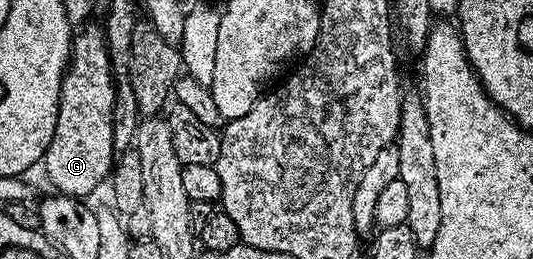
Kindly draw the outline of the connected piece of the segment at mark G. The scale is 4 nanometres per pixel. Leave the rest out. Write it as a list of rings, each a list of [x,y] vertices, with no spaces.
[[[92,25],[77,29],[71,39],[68,69],[60,85],[58,120],[50,148],[42,159],[42,167],[52,181],[51,189],[81,200],[87,199],[87,194],[94,193],[103,182],[105,185],[117,153],[112,127],[116,85],[112,79],[108,41],[104,38],[103,25]]]

